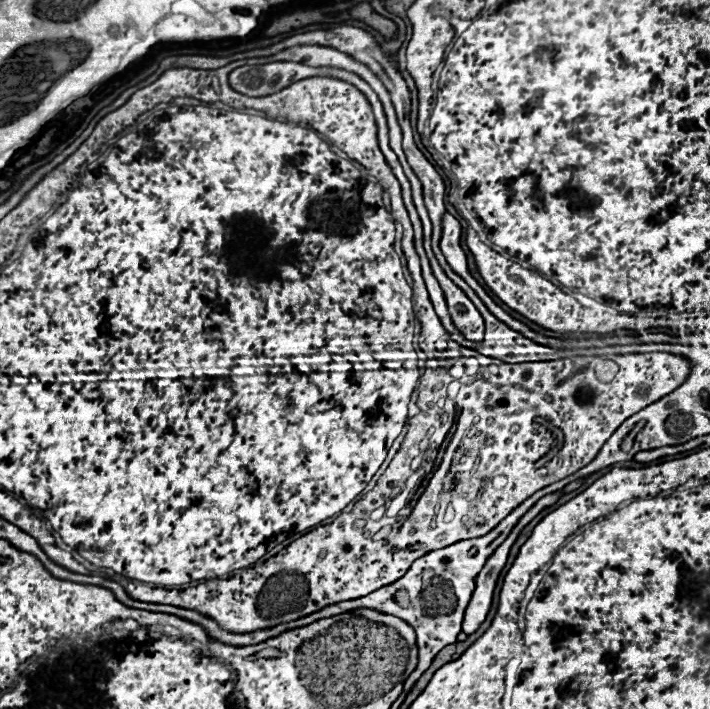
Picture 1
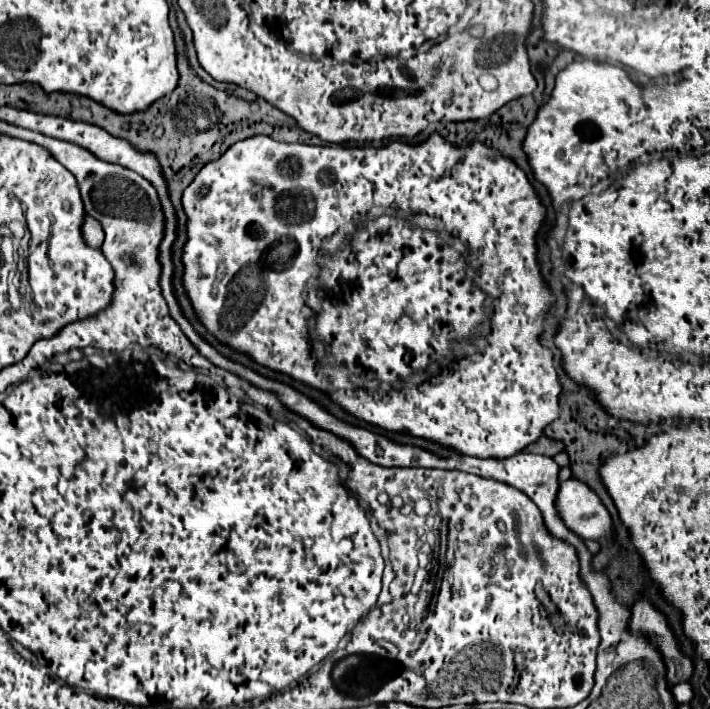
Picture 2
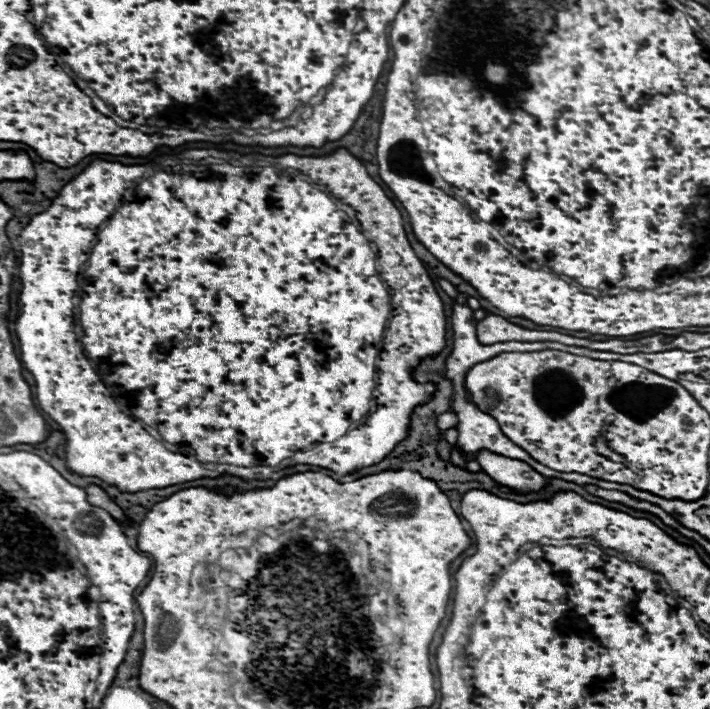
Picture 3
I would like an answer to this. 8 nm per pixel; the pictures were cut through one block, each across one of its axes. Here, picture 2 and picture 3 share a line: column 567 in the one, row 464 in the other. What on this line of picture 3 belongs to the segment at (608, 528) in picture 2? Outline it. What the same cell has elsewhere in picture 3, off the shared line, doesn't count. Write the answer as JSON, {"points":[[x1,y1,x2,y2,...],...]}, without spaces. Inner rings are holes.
{"points":[[480,452,476,458,482,466,482,470,496,480,502,486,508,486,516,490,518,494,530,494,530,492,540,492,546,486,546,478,538,472,534,472,528,464,516,462,512,458,504,458,492,452]]}

